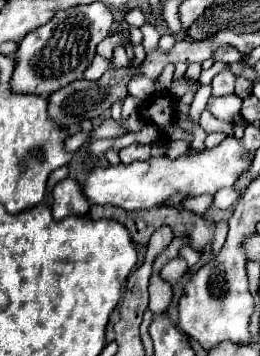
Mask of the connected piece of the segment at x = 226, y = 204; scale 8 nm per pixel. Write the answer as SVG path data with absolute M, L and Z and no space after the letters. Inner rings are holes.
M234 186L232 188L224 188L224 190L218 190L216 192L216 198L224 198L224 202L220 206L216 206L216 208L230 208L230 206L234 206L238 202L240 196L242 196L242 192L238 194L238 190Z

